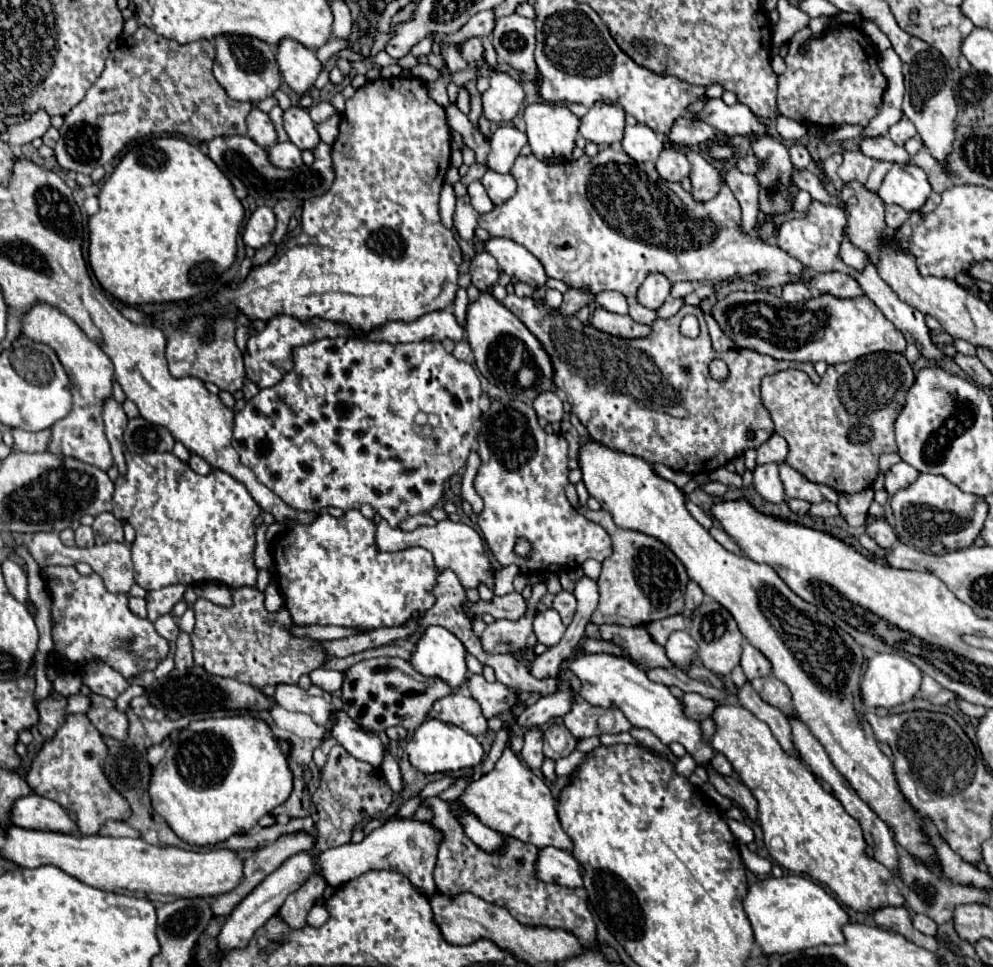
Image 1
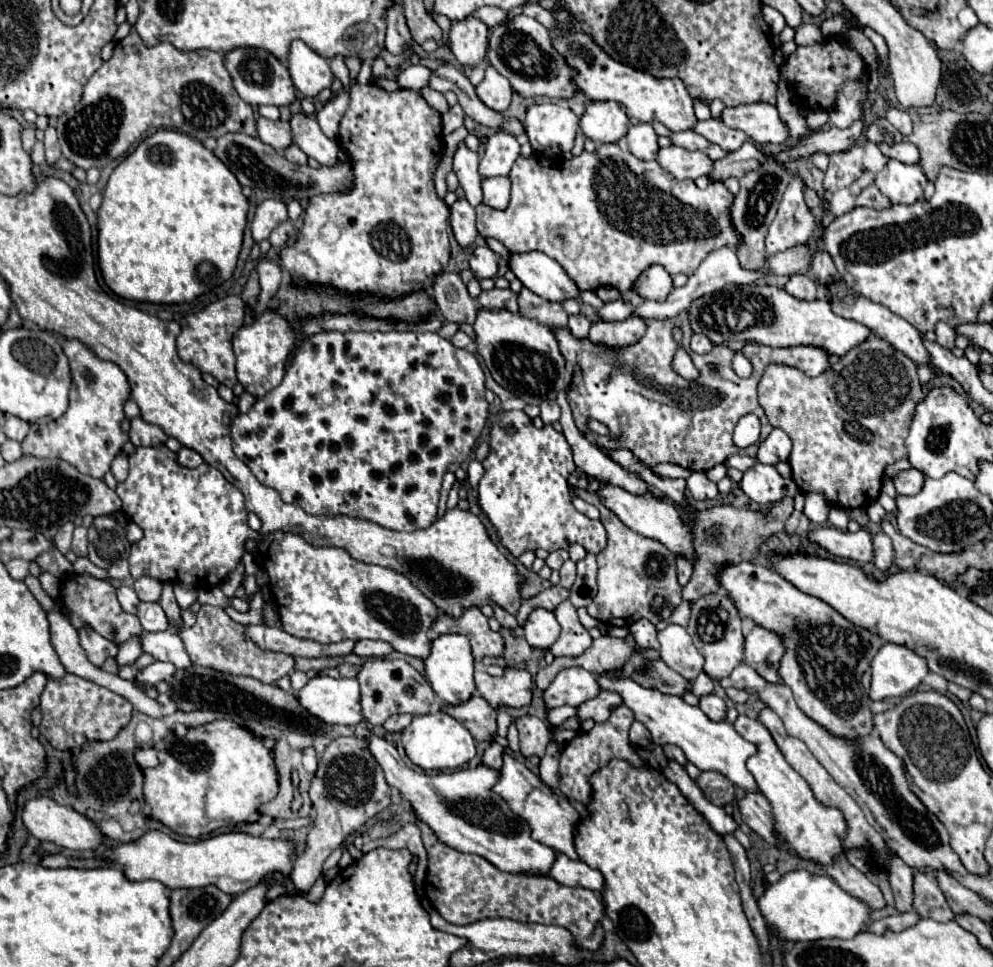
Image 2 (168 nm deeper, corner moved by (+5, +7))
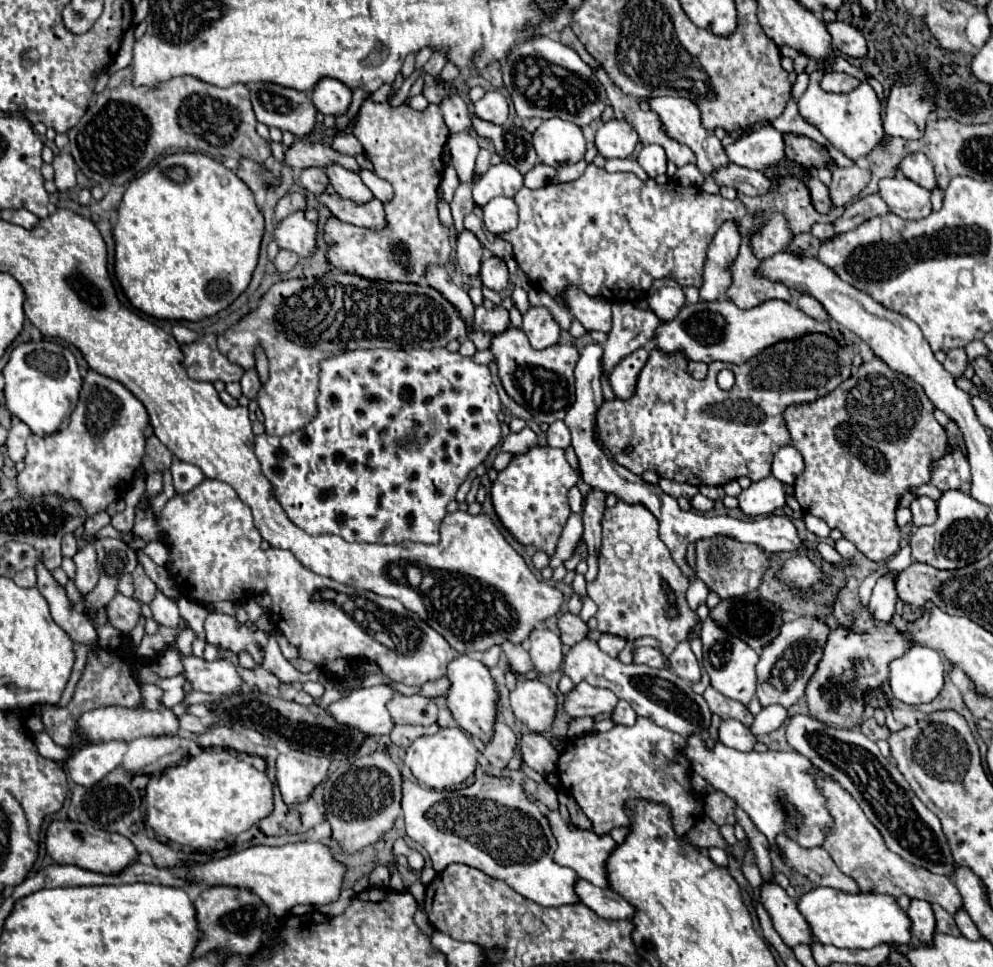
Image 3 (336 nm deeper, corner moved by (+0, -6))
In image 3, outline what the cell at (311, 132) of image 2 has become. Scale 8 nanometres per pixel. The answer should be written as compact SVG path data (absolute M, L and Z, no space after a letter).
M328 165L324 173L338 195L352 199L356 203L366 203L372 199L372 191L360 181L358 173L352 173L350 169L344 169L342 165Z

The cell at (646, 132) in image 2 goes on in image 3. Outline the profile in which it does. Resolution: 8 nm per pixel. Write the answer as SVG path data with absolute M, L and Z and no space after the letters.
M660 145L642 147L642 151L638 153L638 163L652 179L666 175L666 153Z

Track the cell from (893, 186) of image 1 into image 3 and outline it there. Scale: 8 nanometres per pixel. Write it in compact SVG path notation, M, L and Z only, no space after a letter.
M904 175L880 181L880 197L890 211L902 219L924 219L930 215L930 191Z

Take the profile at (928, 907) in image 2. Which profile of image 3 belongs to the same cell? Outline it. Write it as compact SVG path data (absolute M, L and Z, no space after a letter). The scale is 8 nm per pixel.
M932 905L932 911L934 911L934 917L936 917L936 931L938 933L948 933L948 935L960 935L956 923L954 923L954 917L944 911L940 905Z

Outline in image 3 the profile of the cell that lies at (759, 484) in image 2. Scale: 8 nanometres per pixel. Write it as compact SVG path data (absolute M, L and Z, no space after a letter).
M770 475L766 479L752 483L748 489L742 489L742 493L738 495L738 501L740 501L738 507L746 515L762 517L762 515L774 513L776 509L782 509L786 505L784 485Z

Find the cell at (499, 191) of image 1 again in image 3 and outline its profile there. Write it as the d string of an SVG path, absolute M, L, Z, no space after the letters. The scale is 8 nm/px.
M494 197L484 205L484 223L490 233L498 235L504 231L510 231L518 225L518 213L516 203L510 197Z

